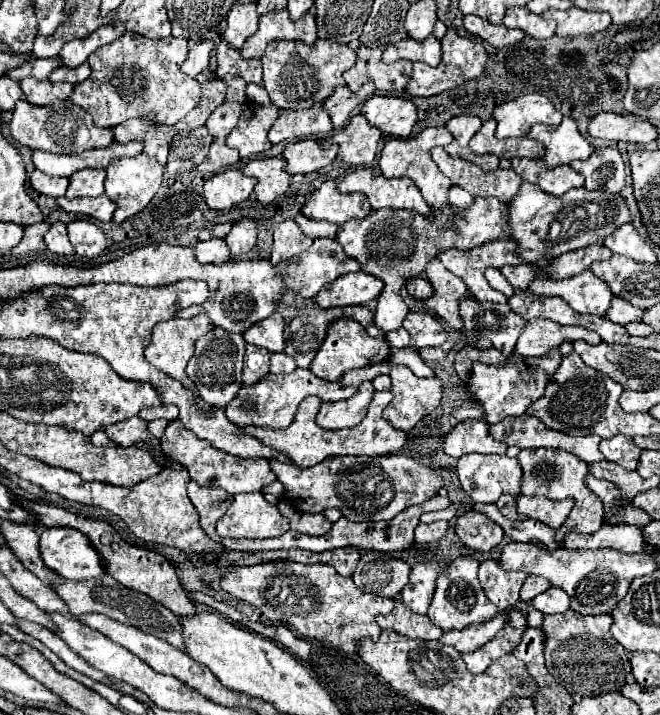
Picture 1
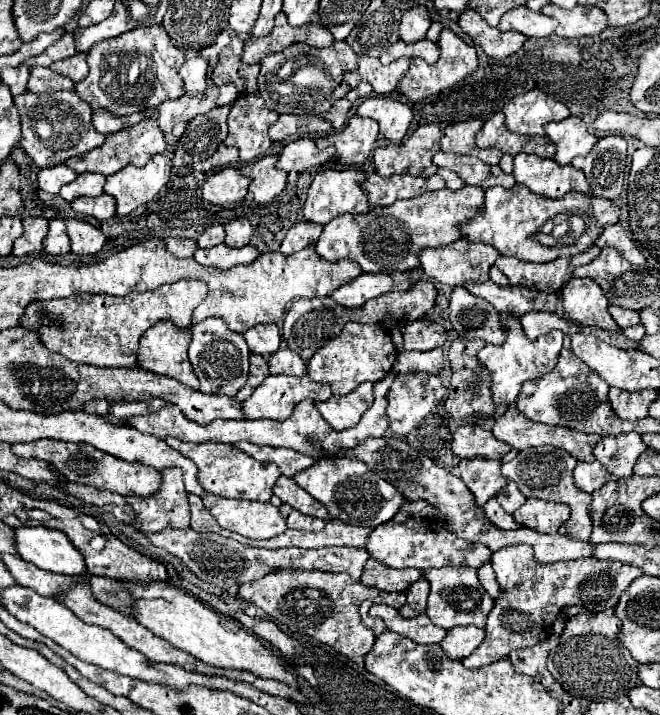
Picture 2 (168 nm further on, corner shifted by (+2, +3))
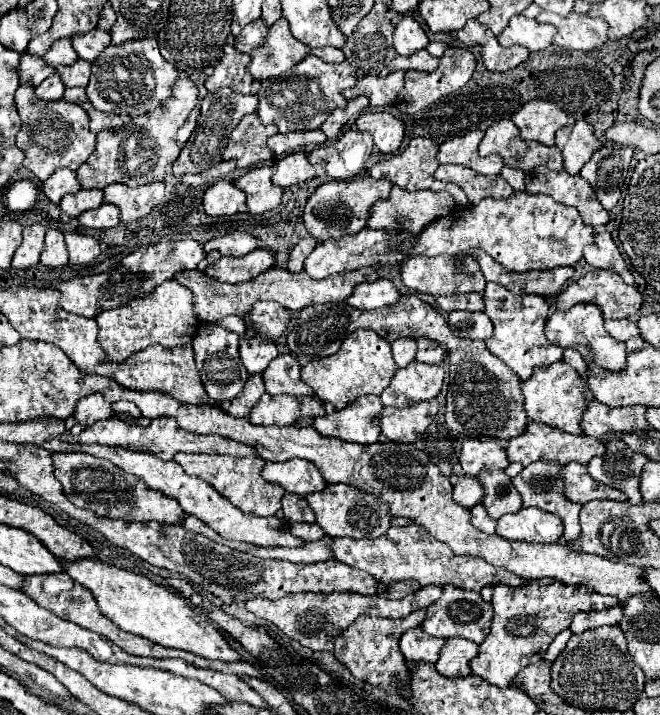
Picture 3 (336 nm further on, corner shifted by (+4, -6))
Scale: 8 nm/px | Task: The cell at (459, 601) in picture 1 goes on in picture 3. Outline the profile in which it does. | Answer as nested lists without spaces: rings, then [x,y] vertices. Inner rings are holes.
[[[446,585],[442,587],[442,597],[426,609],[426,619],[422,623],[422,629],[432,637],[442,637],[442,639],[464,637],[480,645],[490,631],[490,621],[492,621],[492,605],[480,599],[480,593],[462,591],[458,587]]]

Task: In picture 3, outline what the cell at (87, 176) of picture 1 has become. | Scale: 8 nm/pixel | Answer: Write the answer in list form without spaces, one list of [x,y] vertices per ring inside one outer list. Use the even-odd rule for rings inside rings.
[[[80,189],[74,195],[64,195],[60,201],[60,209],[70,217],[78,217],[88,209],[96,209],[102,205],[102,191],[100,189]]]

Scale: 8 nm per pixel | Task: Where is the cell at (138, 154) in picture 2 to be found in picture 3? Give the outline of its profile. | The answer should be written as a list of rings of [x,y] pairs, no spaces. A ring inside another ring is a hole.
[[[180,75],[174,85],[174,99],[166,99],[158,109],[132,117],[120,129],[110,129],[98,133],[96,151],[88,157],[86,163],[78,167],[78,181],[82,189],[104,189],[112,183],[126,183],[130,187],[140,187],[152,181],[164,181],[166,169],[180,155],[176,143],[176,131],[186,121],[192,107],[198,103],[198,89],[188,75]]]

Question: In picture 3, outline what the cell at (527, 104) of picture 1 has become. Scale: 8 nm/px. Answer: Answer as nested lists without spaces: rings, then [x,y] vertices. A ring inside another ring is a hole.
[[[534,99],[524,103],[512,117],[512,123],[520,129],[524,141],[538,141],[542,145],[554,145],[554,133],[574,123],[574,117],[566,115],[550,101]]]

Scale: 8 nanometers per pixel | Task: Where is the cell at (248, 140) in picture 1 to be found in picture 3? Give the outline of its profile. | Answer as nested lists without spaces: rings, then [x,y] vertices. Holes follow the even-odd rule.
[[[256,113],[244,115],[230,135],[224,159],[234,159],[240,169],[250,169],[272,159],[274,153],[268,149],[266,139],[274,133],[278,133],[278,127],[264,125]]]

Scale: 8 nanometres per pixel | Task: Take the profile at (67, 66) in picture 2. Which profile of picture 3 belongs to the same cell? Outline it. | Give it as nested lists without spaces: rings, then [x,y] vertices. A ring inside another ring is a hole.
[[[78,59],[72,65],[56,67],[56,71],[62,77],[62,83],[66,87],[86,87],[88,85],[88,79],[90,79],[90,63],[88,61]]]

